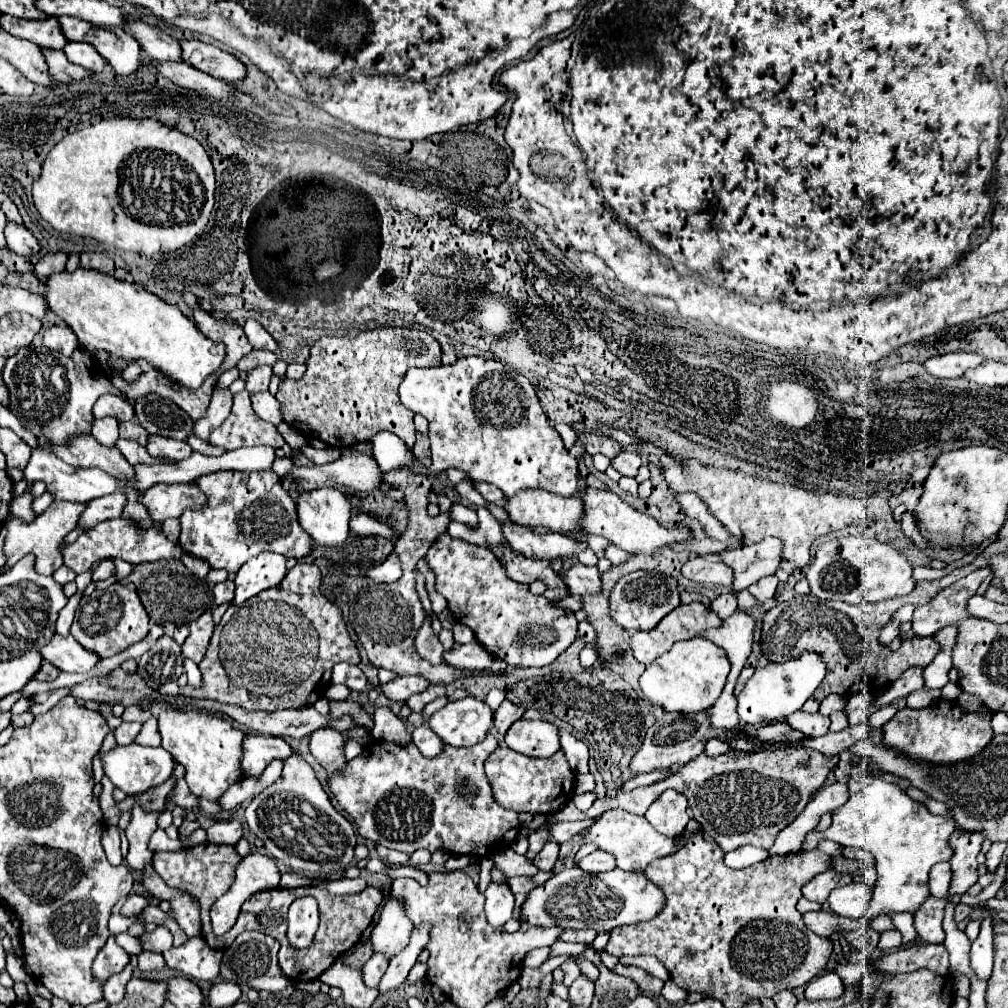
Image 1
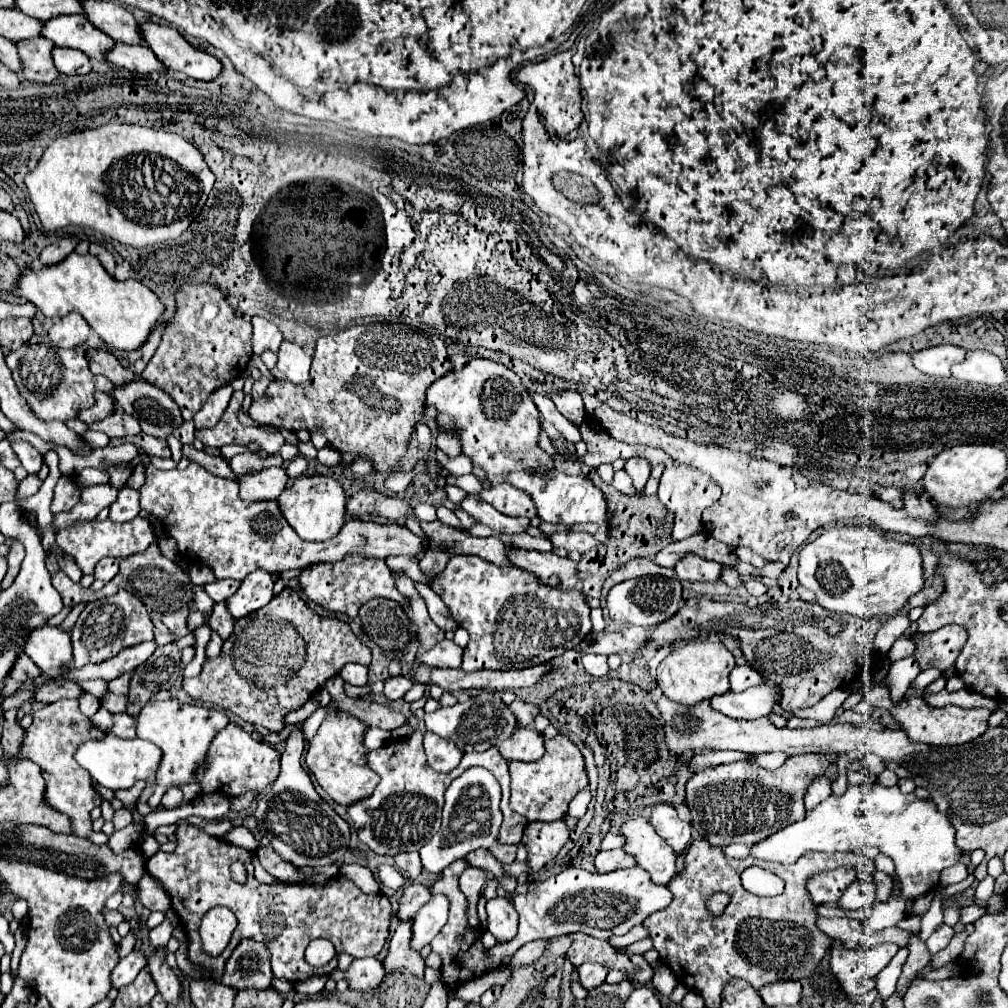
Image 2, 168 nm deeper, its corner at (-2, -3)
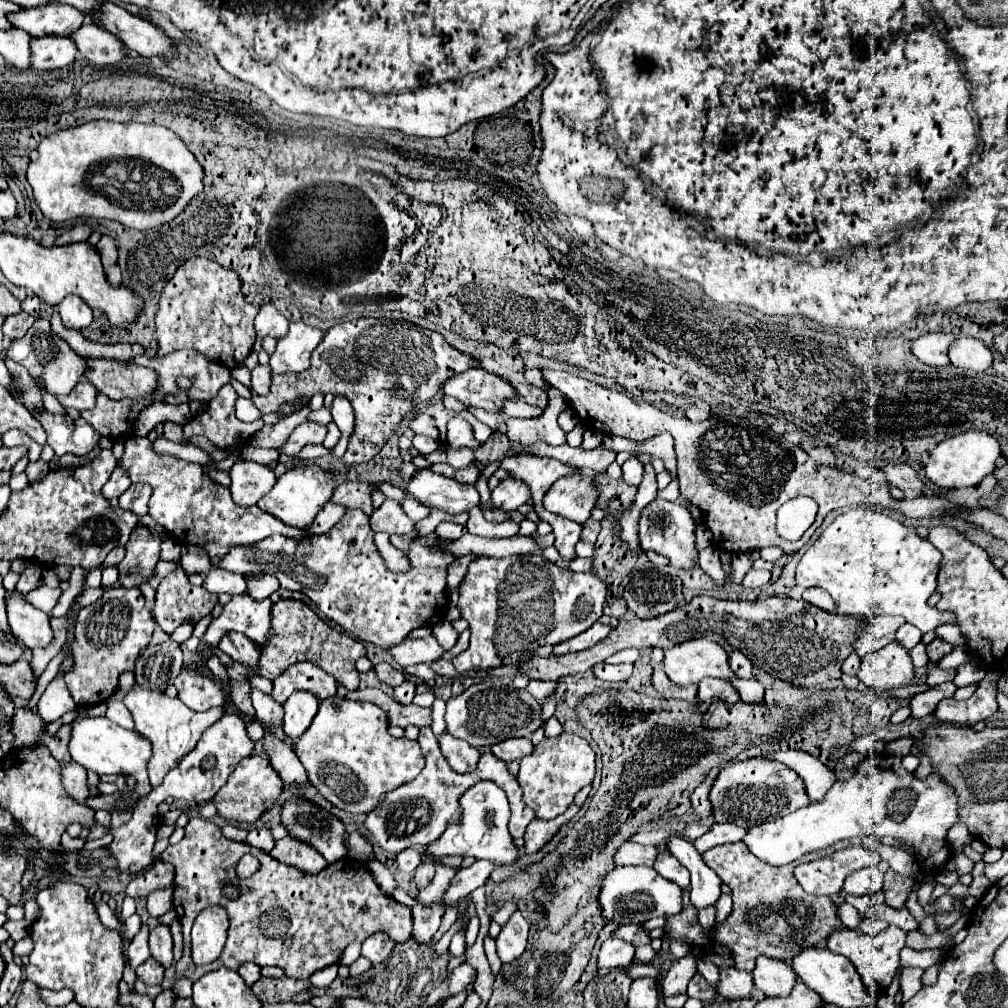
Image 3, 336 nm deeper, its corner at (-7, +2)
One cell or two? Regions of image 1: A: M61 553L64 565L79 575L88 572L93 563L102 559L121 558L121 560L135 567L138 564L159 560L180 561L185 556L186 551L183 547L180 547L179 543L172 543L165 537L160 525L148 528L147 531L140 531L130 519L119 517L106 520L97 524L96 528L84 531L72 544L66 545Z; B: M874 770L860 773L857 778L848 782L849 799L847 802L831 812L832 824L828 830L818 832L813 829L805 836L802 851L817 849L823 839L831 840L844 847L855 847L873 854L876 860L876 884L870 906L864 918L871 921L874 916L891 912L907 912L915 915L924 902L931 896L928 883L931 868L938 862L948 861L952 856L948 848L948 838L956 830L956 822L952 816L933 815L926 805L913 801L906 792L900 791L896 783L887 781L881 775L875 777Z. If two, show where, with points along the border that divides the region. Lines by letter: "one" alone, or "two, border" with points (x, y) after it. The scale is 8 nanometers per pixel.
A: one
B: one

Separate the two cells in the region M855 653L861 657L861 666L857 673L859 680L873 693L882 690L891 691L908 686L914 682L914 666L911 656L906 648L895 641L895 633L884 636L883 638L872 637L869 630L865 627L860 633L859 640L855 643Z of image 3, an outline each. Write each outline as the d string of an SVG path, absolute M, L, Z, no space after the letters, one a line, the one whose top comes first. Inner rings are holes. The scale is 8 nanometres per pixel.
M865 627L862 633L860 633L859 640L855 643L855 653L863 657L872 652L877 652L877 650L884 648L884 646L892 643L892 641L895 641L895 633L884 636L883 638L876 638L872 637L869 634L869 630Z
M897 641L884 646L877 652L861 657L857 673L859 680L873 693L891 691L914 682L914 666L906 648Z

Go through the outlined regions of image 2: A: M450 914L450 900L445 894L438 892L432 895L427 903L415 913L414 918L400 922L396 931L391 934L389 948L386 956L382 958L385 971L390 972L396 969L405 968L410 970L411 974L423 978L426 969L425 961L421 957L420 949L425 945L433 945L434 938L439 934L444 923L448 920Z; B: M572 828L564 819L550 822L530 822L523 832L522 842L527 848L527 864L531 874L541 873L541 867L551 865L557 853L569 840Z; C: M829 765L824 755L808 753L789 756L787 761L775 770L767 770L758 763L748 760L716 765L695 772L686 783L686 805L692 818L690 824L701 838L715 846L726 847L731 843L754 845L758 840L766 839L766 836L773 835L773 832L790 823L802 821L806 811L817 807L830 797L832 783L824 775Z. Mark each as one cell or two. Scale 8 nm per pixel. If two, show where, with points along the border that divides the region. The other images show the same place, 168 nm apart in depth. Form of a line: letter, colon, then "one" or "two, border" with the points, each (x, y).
A: two, border (414, 918), (411, 925), (412, 934), (410, 942), (418, 951)
B: one
C: two, border (823, 774), (817, 775), (806, 787), (803, 796), (806, 810)

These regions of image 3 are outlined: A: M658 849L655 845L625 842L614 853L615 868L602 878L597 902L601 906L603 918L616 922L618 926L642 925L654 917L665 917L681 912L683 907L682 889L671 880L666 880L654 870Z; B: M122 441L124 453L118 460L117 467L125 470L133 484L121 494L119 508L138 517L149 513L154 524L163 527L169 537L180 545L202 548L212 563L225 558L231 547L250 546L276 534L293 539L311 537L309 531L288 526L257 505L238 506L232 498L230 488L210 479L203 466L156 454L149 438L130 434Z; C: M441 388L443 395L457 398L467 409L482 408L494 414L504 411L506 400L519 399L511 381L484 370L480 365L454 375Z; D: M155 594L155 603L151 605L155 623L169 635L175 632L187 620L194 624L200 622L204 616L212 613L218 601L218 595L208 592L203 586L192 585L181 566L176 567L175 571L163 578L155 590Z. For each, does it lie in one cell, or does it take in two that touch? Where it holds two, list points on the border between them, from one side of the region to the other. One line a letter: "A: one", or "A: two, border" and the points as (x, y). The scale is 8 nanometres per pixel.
A: two, border (615, 866), (640, 864), (652, 867)
B: two, border (133, 483), (144, 482), (151, 488), (148, 501), (149, 512)
C: one
D: one

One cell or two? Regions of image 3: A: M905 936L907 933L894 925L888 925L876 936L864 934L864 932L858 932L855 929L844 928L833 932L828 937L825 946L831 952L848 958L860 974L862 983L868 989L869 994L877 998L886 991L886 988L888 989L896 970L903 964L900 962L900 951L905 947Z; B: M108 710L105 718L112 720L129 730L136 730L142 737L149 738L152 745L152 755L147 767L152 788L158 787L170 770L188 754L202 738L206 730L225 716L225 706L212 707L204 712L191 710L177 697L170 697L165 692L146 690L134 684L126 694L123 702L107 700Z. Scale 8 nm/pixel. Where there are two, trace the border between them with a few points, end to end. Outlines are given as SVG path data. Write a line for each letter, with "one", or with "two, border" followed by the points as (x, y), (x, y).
A: one
B: two, border (122, 703), (133, 719), (134, 728)

